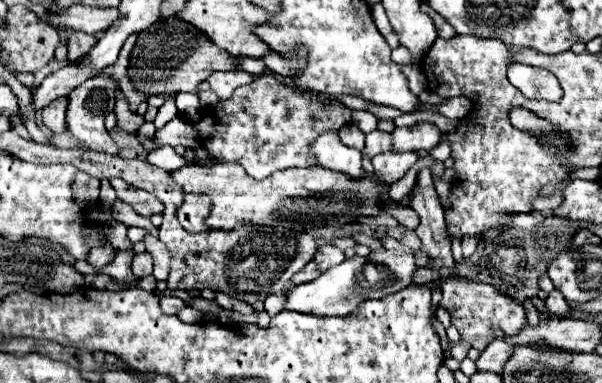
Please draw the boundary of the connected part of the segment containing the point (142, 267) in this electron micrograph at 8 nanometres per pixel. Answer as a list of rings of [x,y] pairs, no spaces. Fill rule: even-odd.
[[[140,253],[132,259],[132,273],[136,277],[146,277],[146,275],[152,275],[152,257],[150,253]]]

